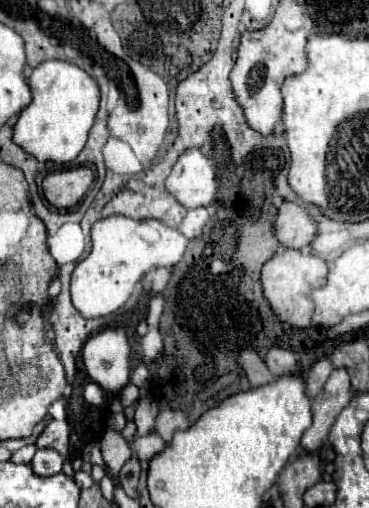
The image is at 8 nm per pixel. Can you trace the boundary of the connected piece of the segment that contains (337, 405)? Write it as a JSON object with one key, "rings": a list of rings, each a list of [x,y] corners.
{"rings":[[[335,369],[319,395],[313,399],[313,425],[301,437],[301,447],[305,451],[315,451],[321,447],[335,417],[349,405],[351,397],[353,389],[347,369]]]}

